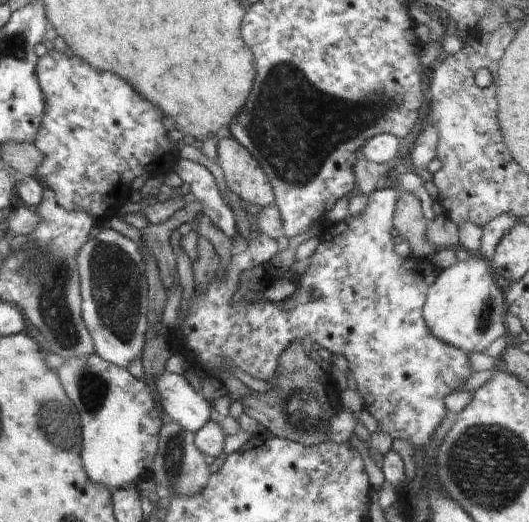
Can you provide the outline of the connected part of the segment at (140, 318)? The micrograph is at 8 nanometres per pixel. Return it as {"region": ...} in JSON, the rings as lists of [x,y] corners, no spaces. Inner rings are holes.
{"region":[[[108,227],[96,229],[77,256],[81,288],[81,315],[93,340],[95,353],[105,361],[126,368],[134,358],[141,357],[148,330],[149,286],[143,268],[145,262],[140,245]]]}

